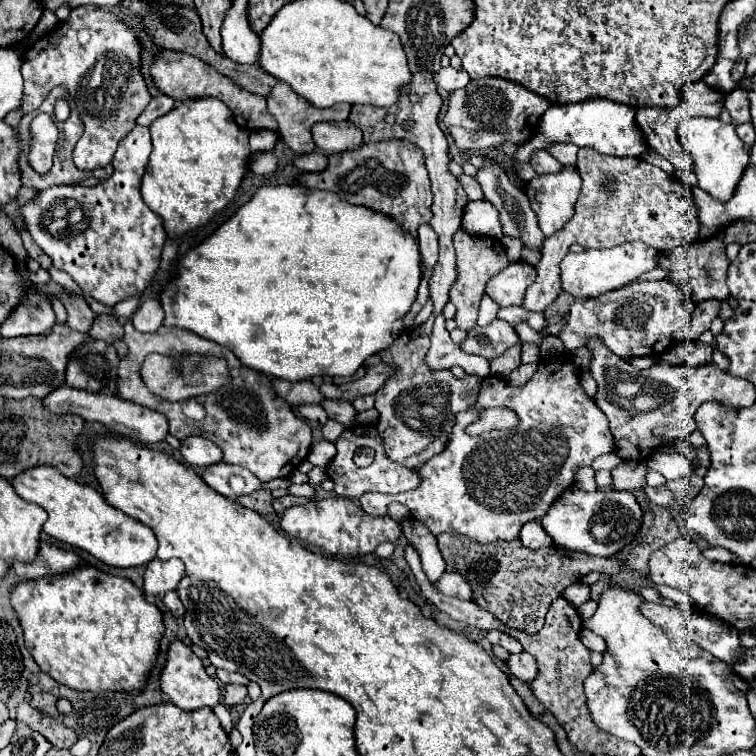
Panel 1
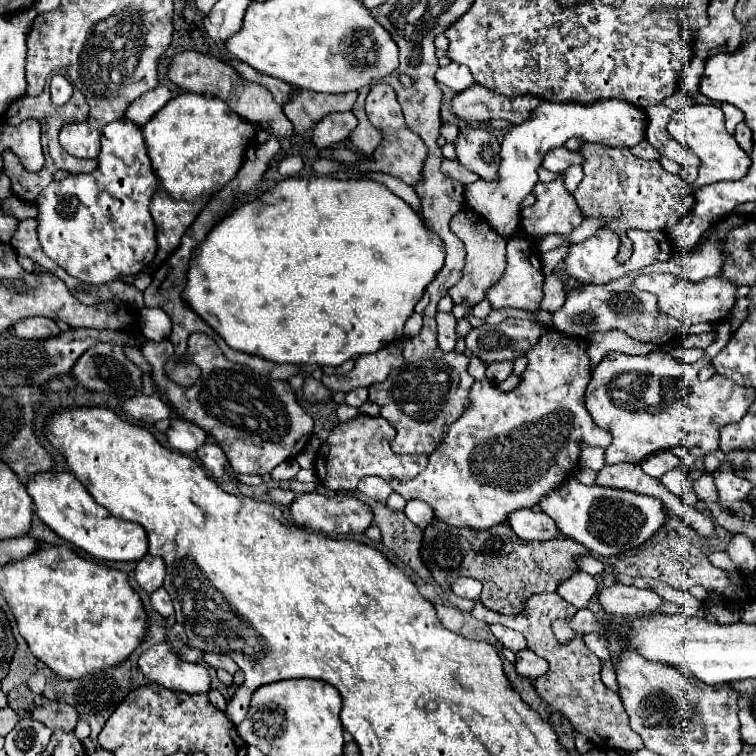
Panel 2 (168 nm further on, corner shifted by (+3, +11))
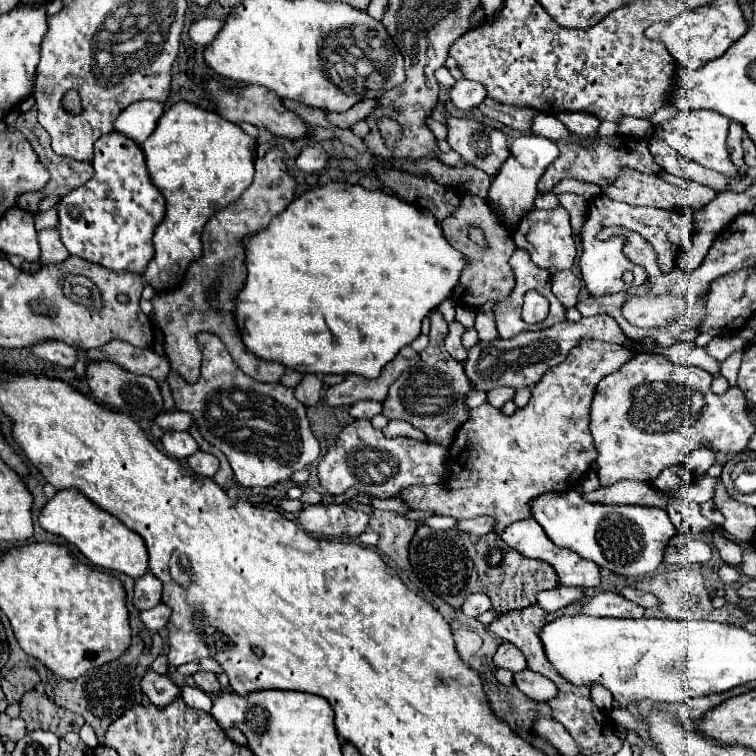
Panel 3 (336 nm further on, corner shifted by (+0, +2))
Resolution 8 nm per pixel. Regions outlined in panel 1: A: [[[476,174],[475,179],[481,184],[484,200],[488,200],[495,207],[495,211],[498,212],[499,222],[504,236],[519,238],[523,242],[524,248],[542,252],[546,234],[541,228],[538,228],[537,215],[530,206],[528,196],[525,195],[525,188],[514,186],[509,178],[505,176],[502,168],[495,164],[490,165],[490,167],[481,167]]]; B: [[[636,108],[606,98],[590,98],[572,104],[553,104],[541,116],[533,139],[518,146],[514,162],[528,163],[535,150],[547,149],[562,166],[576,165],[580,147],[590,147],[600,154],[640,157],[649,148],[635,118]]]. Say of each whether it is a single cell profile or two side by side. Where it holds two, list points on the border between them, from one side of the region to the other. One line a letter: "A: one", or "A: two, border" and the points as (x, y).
A: one
B: two, border (579, 147), (572, 142), (552, 140), (548, 144), (547, 149)

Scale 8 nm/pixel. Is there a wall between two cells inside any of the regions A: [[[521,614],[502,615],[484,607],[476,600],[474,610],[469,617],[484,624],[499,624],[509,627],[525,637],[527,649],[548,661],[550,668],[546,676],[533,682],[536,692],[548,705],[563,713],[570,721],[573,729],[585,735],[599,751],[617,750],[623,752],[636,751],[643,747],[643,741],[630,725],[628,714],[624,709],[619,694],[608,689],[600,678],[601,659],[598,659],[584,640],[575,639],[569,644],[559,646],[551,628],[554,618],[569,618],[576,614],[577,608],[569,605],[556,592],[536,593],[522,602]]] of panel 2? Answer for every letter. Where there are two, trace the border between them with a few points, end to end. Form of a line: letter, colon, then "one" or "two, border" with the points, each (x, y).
A: one

